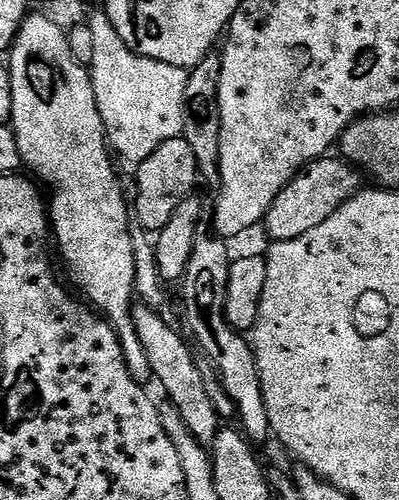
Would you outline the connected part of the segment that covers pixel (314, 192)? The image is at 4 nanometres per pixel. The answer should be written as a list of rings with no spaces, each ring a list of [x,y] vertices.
[[[322,157],[310,163],[289,182],[279,197],[275,197],[275,205],[271,205],[263,220],[263,228],[273,243],[291,241],[295,237],[303,237],[303,233],[311,233],[315,225],[323,225],[331,213],[341,210],[348,199],[362,190],[362,172],[344,158],[333,158]]]

